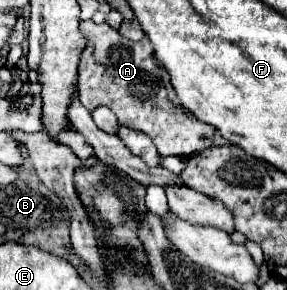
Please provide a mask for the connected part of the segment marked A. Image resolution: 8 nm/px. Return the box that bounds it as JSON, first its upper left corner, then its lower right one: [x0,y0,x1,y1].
[78,33,216,157]

